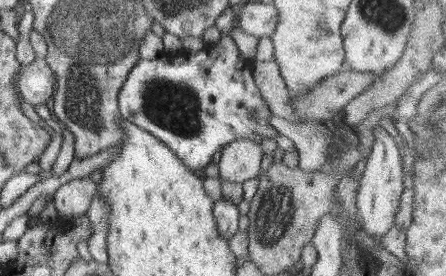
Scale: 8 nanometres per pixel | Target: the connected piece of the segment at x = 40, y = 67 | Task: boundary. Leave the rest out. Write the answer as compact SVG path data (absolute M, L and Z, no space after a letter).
M37 58L21 69L18 87L23 99L32 106L50 105L56 77L45 58Z

